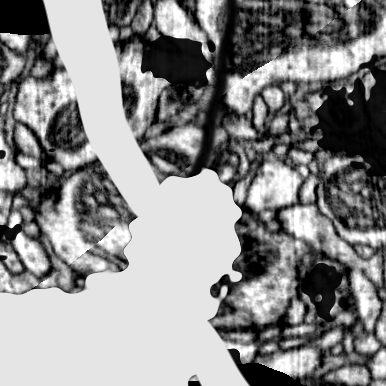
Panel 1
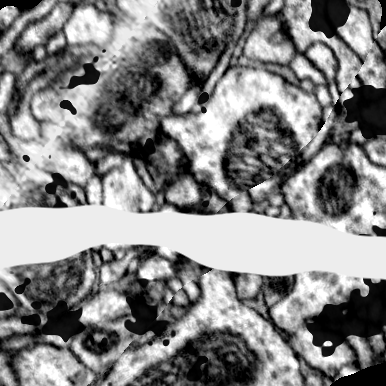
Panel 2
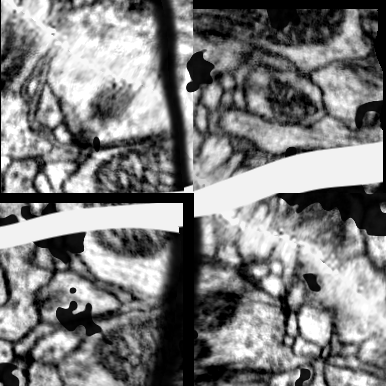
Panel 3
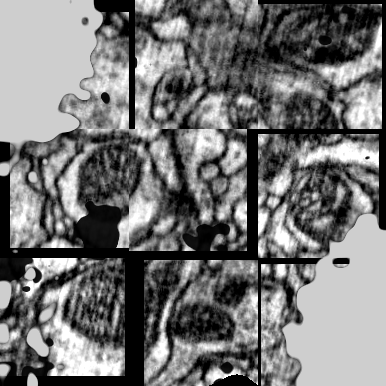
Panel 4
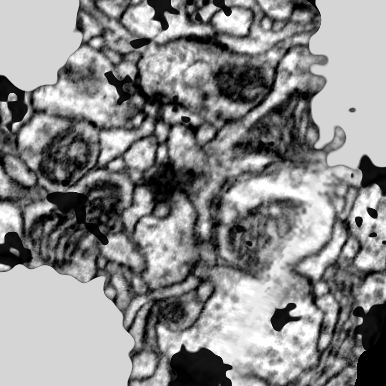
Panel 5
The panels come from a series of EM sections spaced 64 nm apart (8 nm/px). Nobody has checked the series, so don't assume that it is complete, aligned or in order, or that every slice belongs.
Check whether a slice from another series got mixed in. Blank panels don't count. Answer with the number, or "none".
none

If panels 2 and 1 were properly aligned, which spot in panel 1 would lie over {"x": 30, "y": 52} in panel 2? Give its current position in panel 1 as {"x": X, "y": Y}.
{"x": 293, "y": 353}

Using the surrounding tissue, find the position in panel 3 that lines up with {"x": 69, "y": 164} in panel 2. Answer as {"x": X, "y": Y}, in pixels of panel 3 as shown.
{"x": 293, "y": 280}

